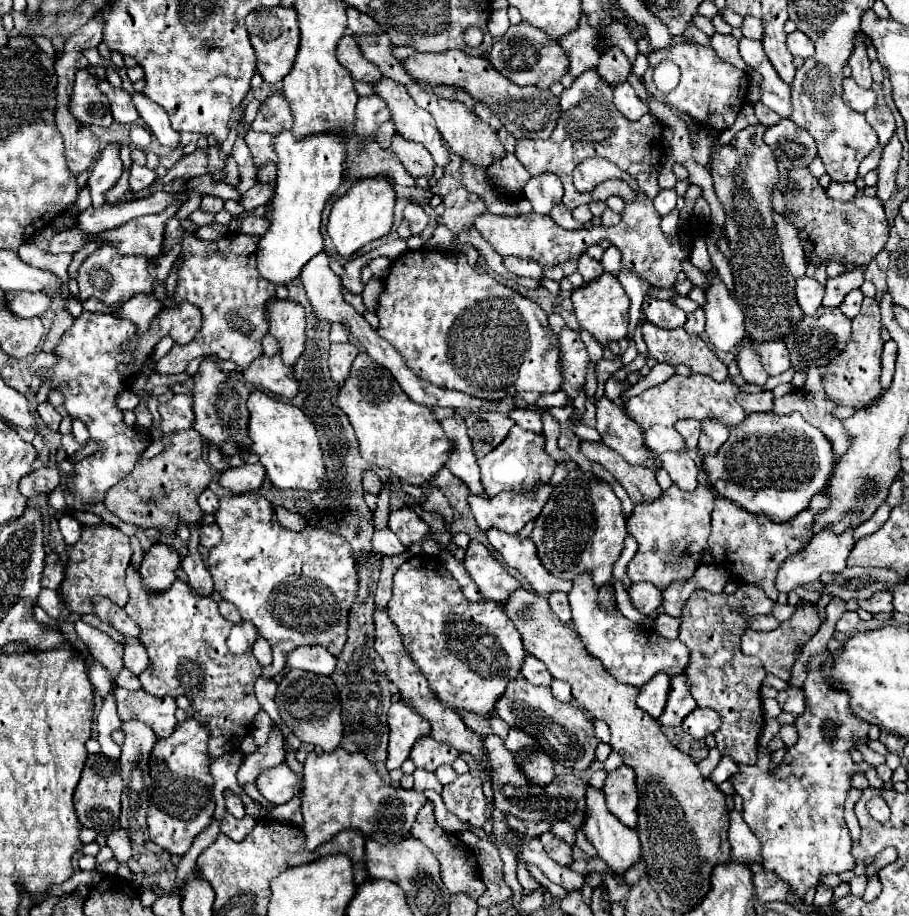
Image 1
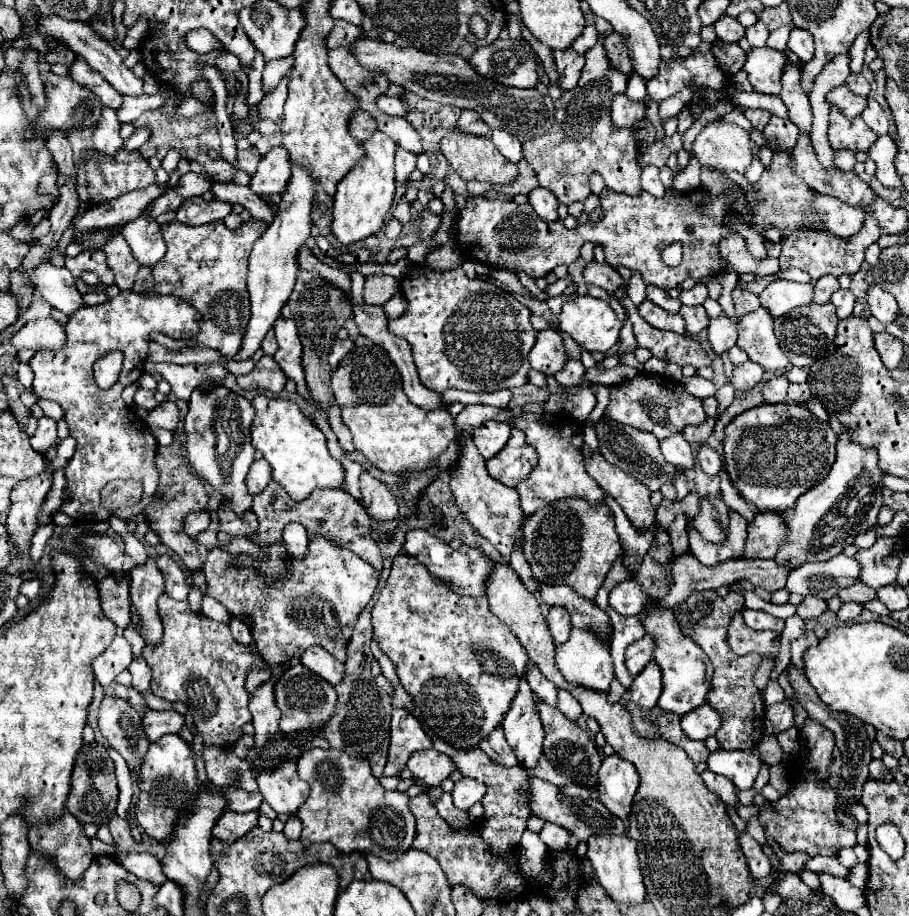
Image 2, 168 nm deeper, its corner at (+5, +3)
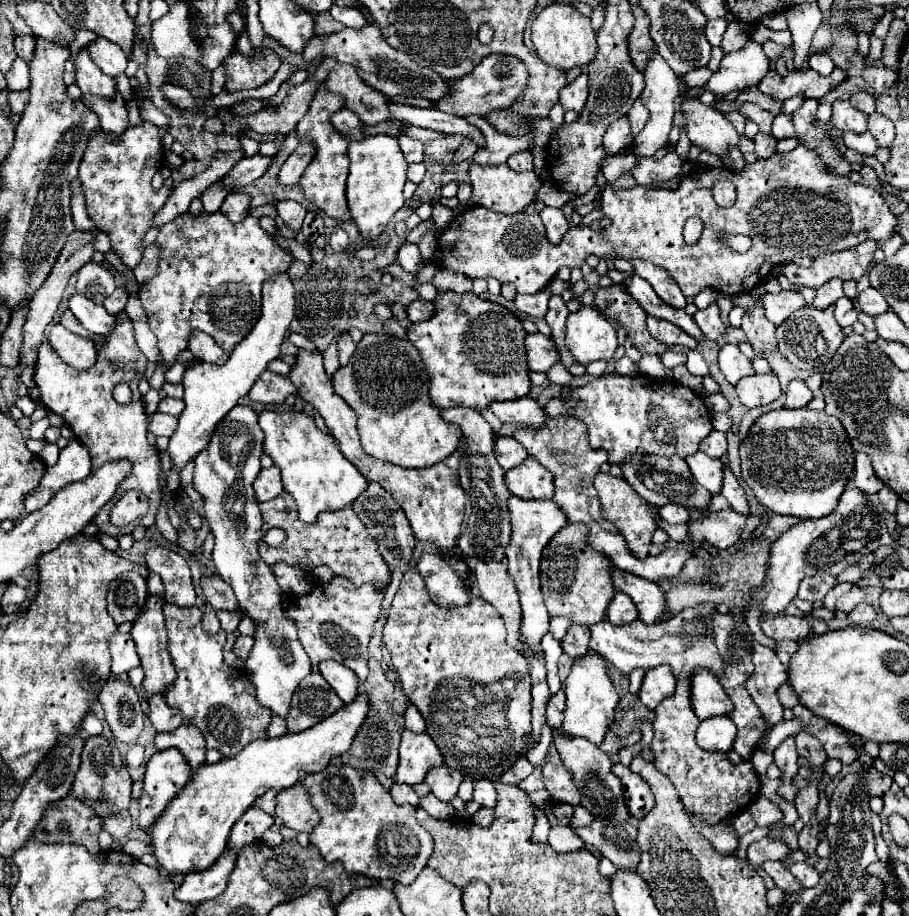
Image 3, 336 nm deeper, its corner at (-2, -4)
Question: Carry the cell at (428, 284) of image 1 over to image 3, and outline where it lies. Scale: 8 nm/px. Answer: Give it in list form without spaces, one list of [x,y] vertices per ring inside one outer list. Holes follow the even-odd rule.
[[[441,292],[435,302],[435,316],[425,322],[417,322],[407,330],[407,338],[419,348],[423,362],[427,364],[427,372],[431,372],[431,400],[437,408],[473,408],[483,410],[489,402],[497,400],[517,400],[529,394],[529,368],[527,356],[523,356],[523,336],[525,330],[507,308],[481,300],[473,292],[463,296],[455,292]]]

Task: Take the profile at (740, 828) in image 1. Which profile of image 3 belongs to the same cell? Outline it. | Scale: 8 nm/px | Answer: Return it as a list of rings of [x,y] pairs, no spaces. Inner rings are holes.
[[[767,862],[767,864],[763,864],[761,868],[775,880],[775,884],[777,884],[781,890],[785,890],[785,892],[789,892],[789,894],[795,894],[795,892],[799,892],[799,890],[803,888],[801,882],[783,866],[783,862]]]

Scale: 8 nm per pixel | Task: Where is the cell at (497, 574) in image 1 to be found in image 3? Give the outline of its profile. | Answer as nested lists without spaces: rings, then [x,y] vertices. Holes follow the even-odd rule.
[[[423,554],[417,570],[425,580],[431,600],[441,608],[463,606],[471,600],[469,588],[455,576],[455,570],[439,554]]]

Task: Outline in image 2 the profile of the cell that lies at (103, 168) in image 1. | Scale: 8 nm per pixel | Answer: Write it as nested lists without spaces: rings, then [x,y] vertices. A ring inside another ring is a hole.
[[[104,107],[102,109],[102,119],[100,119],[100,125],[94,129],[94,149],[98,153],[106,153],[110,157],[114,157],[120,149],[120,145],[124,143],[118,135],[120,131],[120,121],[116,119],[116,111],[114,109],[108,109]]]

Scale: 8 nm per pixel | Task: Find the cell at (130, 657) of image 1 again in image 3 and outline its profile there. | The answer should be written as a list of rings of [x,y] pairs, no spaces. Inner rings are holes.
[[[153,696],[149,704],[149,720],[157,732],[173,732],[181,726],[181,716],[171,706],[167,706],[163,696]]]

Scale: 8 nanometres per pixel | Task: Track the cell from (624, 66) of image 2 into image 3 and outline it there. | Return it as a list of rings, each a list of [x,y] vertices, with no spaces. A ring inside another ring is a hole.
[[[639,4],[633,6],[633,16],[635,16],[635,28],[631,32],[629,52],[631,52],[635,68],[645,70],[647,60],[649,60],[651,52],[655,50],[655,42],[649,36],[649,18],[647,18],[647,14],[643,12],[643,8]]]

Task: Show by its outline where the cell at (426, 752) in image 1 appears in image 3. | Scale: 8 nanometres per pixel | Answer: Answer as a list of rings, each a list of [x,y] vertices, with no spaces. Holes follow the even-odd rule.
[[[443,764],[443,766],[435,768],[435,770],[431,770],[431,772],[427,774],[427,780],[425,780],[425,782],[429,784],[431,792],[433,792],[439,800],[451,802],[451,800],[457,796],[457,792],[459,792],[459,786],[461,786],[461,782],[463,782],[463,774],[461,774],[461,772],[455,772],[453,768],[447,768],[447,766]]]

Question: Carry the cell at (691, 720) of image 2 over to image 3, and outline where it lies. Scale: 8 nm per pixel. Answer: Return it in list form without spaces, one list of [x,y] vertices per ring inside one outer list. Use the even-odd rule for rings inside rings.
[[[715,716],[711,720],[701,722],[701,726],[697,730],[697,744],[703,750],[729,752],[733,748],[735,734],[737,734],[737,728],[729,720],[729,716],[721,716],[721,718]]]

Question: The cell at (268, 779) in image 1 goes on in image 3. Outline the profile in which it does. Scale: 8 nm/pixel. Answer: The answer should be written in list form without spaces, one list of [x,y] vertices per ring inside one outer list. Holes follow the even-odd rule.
[[[297,784],[287,792],[279,792],[279,804],[275,816],[283,820],[283,824],[295,832],[311,832],[315,824],[319,824],[319,814],[311,804],[307,804],[307,792]]]

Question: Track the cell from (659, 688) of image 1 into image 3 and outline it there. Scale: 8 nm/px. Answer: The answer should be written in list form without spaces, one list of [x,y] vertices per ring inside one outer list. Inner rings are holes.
[[[657,666],[657,668],[649,668],[645,672],[643,678],[643,686],[639,690],[639,700],[649,708],[655,710],[657,704],[671,696],[671,692],[675,690],[675,676],[671,672],[671,668],[667,666]]]

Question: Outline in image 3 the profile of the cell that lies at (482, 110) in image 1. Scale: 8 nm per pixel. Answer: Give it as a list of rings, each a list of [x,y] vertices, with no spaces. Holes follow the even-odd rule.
[[[463,140],[461,142],[461,146],[455,150],[455,154],[453,154],[453,158],[451,158],[451,164],[459,164],[459,162],[463,162],[463,160],[469,160],[473,154],[475,154],[475,144],[471,144],[471,140]]]

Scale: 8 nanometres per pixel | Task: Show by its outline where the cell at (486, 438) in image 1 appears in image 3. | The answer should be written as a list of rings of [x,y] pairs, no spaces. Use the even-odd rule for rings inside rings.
[[[497,436],[495,458],[499,460],[501,468],[511,470],[511,468],[523,464],[527,456],[529,456],[527,450],[525,450],[515,438],[509,438],[509,436]]]

